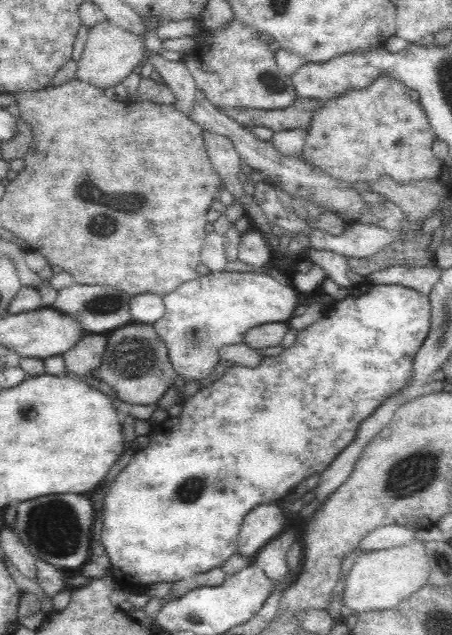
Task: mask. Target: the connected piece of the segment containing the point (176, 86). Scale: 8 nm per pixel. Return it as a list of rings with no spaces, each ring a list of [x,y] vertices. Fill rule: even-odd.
[[[143,49],[144,63],[150,63],[162,77],[162,82],[174,95],[174,108],[189,115],[195,101],[196,85],[193,76],[181,61],[167,61],[159,53],[148,53]]]

